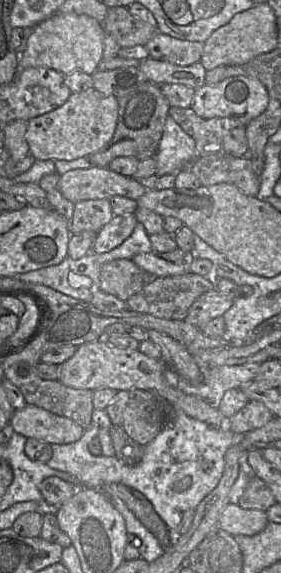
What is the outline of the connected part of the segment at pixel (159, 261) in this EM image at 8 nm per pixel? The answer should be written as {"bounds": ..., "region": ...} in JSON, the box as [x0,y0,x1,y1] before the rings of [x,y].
{"bounds":[132,248,194,277],"region":[[[180,248],[165,253],[152,250],[148,253],[139,253],[132,258],[141,270],[157,277],[189,273],[193,260],[194,256],[190,251]]]}

